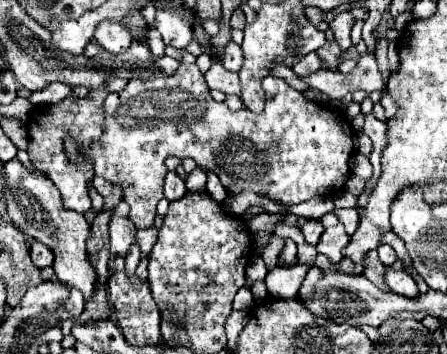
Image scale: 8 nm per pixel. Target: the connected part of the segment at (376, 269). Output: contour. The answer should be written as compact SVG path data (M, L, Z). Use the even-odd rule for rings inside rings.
M376 251L366 253L366 257L364 257L364 273L362 275L366 275L376 287L388 289L388 287L384 287L384 277L382 277L384 275L384 265L380 263Z

